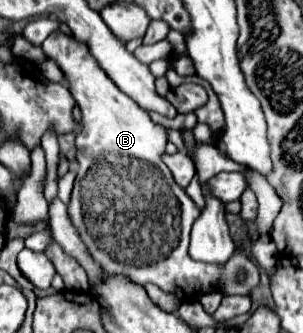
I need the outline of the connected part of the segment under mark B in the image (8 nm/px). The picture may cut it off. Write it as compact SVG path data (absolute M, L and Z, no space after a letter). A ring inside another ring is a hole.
M52 32L44 40L42 50L62 68L70 82L70 92L82 110L82 130L76 136L76 160L80 168L76 174L72 200L68 204L68 214L78 232L82 234L88 252L100 264L100 268L114 276L126 276L128 280L134 280L142 286L150 282L164 292L176 292L182 302L198 302L200 296L214 290L222 292L224 296L250 296L250 292L260 284L260 272L258 266L242 252L242 248L238 248L234 256L222 266L194 262L188 256L190 228L192 222L198 218L200 210L192 202L192 198L182 188L178 188L172 178L172 172L162 162L162 154L168 142L166 128L154 124L148 112L144 112L132 98L128 98L122 90L116 88L116 84L92 58L86 44L66 36L64 32ZM238 270L246 270L246 280L240 284L236 282Z

